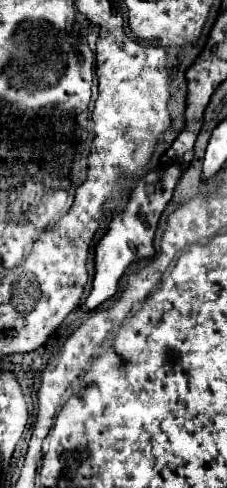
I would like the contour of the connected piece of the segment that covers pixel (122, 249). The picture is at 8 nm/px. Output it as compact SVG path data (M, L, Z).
M177 163L169 165L165 171L151 171L147 173L137 187L131 193L131 199L127 203L127 207L123 209L123 213L113 215L109 231L103 235L103 239L97 245L95 251L95 277L93 277L93 287L91 293L85 301L87 311L97 309L101 303L105 303L107 299L111 299L117 289L119 289L119 279L123 277L123 273L127 271L127 267L137 261L137 259L149 259L155 255L153 240L159 217L163 213L163 209L167 207L167 203L171 201L173 195L173 187L177 183L177 179L181 177L181 169Z

